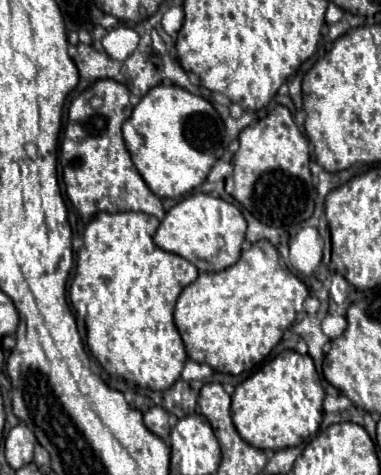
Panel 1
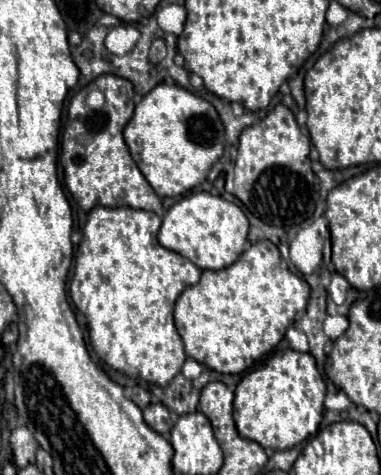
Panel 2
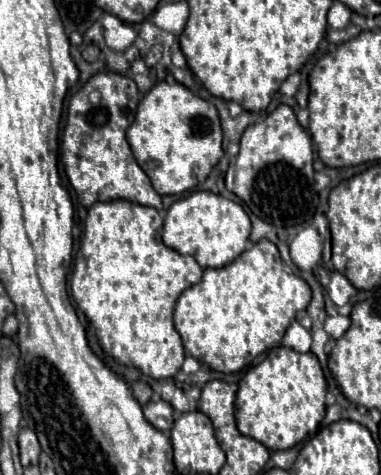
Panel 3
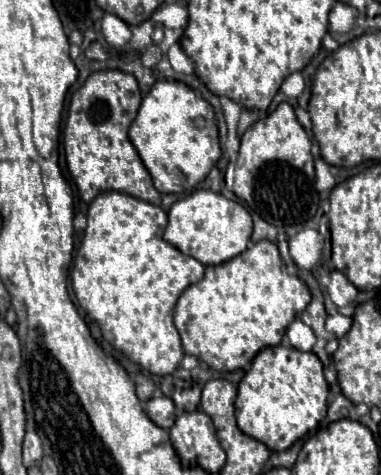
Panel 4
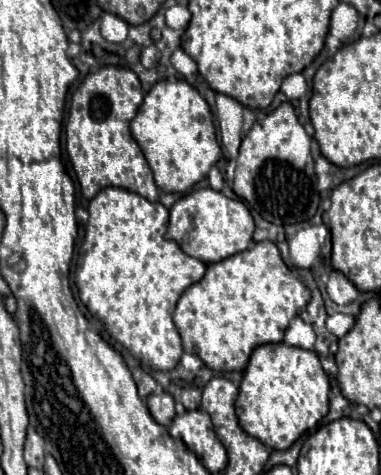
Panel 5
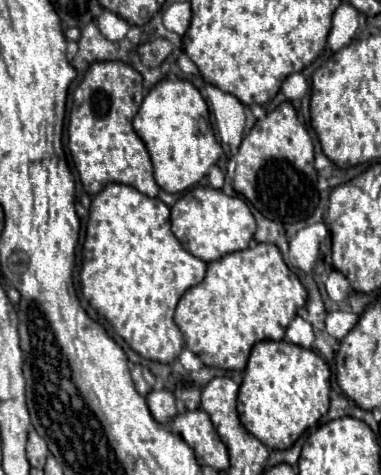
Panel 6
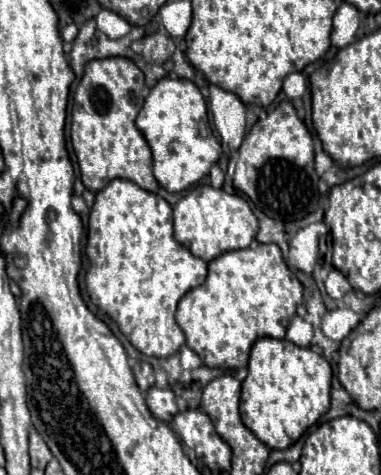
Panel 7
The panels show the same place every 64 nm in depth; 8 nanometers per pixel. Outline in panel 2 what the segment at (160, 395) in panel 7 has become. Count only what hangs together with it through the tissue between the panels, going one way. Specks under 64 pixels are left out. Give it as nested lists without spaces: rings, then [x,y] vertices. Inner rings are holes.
[[[152,402],[150,406],[144,408],[144,420],[146,424],[156,430],[158,434],[162,434],[164,438],[170,438],[170,428],[172,428],[172,420],[170,420],[170,410],[164,408],[164,404],[160,402]]]

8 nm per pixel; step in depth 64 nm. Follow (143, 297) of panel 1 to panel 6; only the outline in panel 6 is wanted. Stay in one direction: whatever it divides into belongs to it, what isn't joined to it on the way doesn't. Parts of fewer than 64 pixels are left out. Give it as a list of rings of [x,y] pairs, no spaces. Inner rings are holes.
[[[106,184],[102,192],[92,198],[92,206],[86,224],[86,240],[82,248],[82,294],[102,314],[118,336],[122,336],[128,346],[148,360],[172,362],[184,348],[184,338],[180,328],[174,324],[174,310],[182,294],[200,284],[206,274],[206,262],[192,256],[170,230],[170,208],[158,200],[150,198],[128,184]]]

